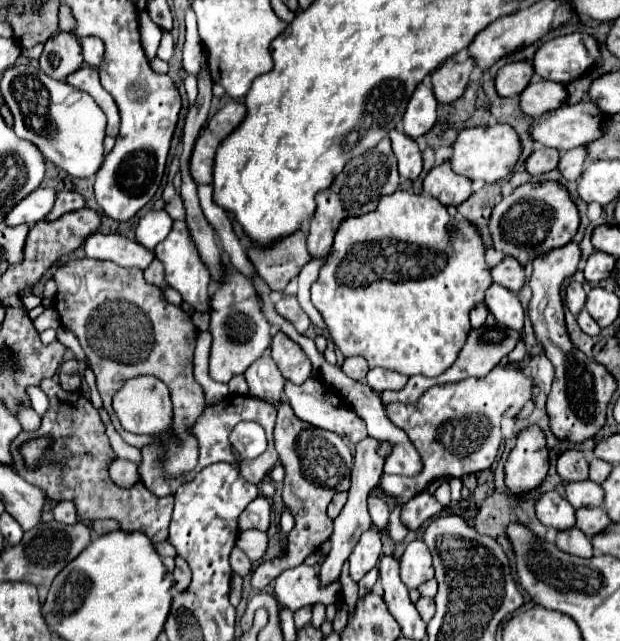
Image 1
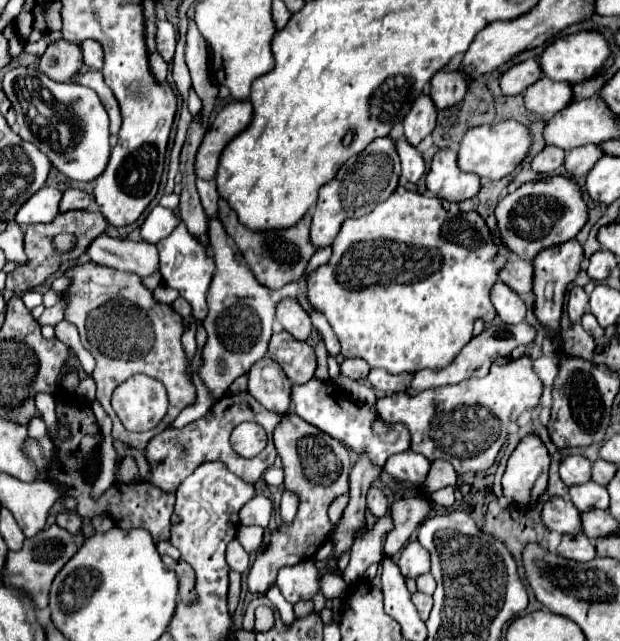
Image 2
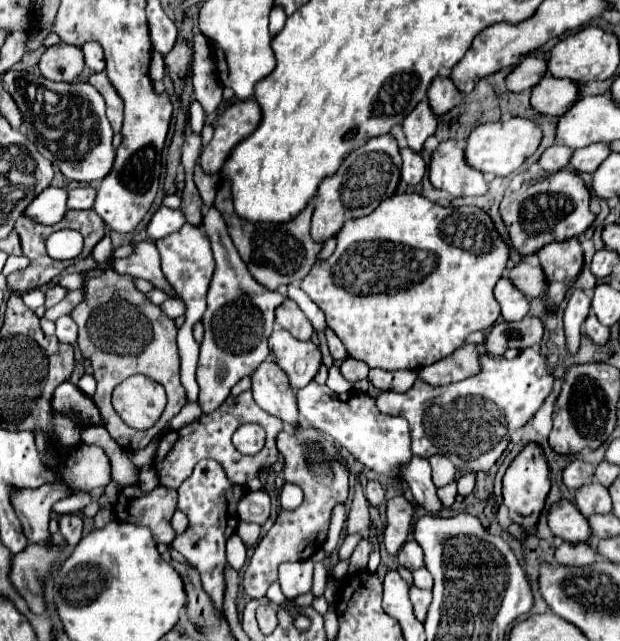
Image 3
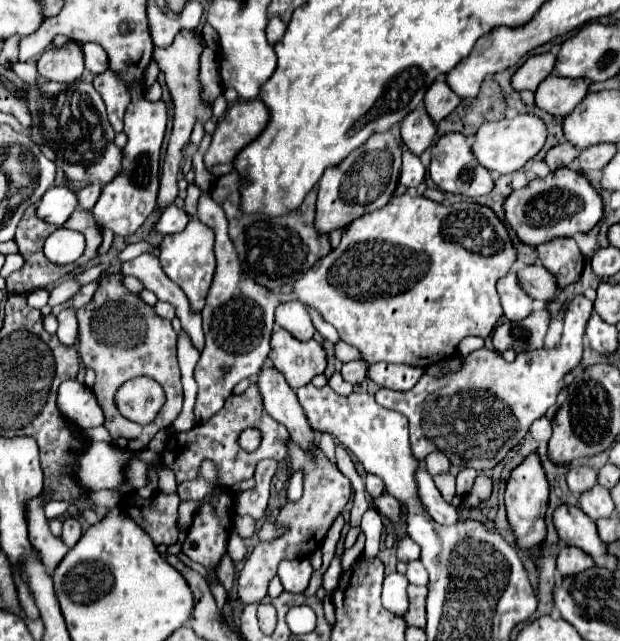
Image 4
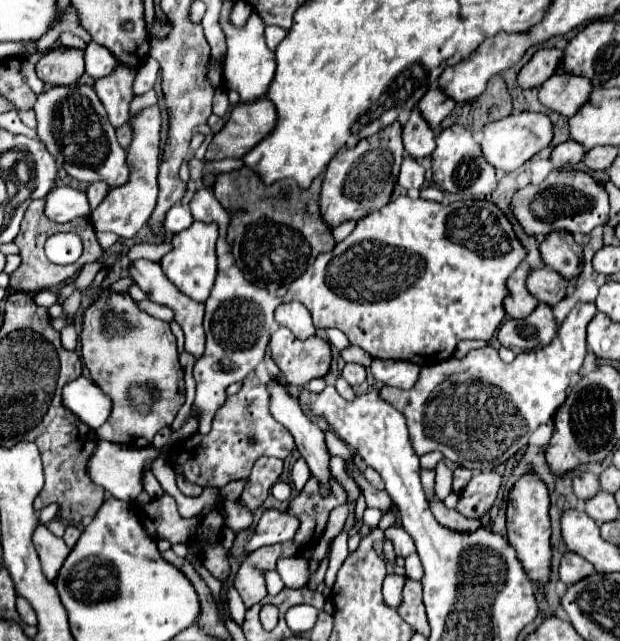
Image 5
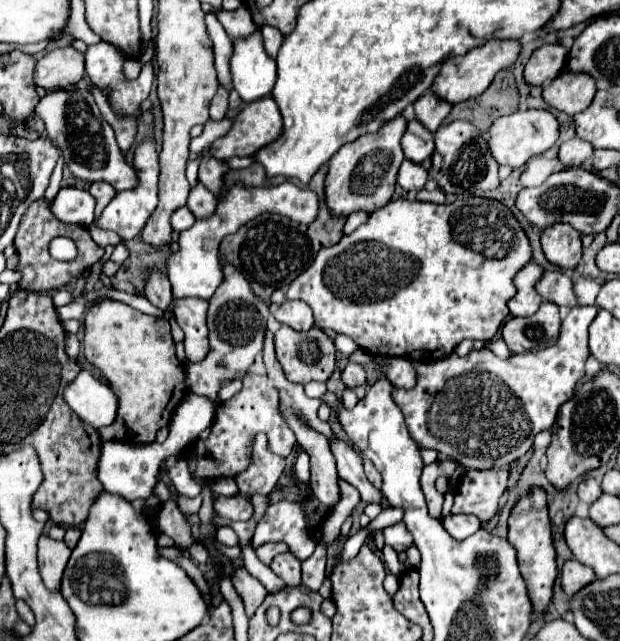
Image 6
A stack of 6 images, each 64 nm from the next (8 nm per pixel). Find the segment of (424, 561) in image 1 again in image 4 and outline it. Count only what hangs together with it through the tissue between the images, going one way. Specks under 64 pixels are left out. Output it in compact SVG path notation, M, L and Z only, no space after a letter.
M402 534L396 542L396 556L398 560L402 562L410 562L410 560L418 560L420 556L420 548L416 548L416 542L408 536L408 534Z

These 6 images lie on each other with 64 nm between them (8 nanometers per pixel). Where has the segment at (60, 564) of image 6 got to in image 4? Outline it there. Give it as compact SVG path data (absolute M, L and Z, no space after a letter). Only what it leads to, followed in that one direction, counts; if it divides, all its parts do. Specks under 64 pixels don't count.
M40 496L28 502L28 530L30 530L30 542L38 550L42 564L46 566L48 572L52 572L62 562L68 548L60 538L52 536L48 520L44 520L44 504Z

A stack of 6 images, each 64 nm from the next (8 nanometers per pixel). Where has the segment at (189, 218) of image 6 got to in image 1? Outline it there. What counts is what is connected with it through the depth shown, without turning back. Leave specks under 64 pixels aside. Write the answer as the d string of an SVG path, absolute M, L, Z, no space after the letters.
M150 210L136 228L136 240L146 248L154 248L170 234L172 224L174 220L166 214L166 210Z

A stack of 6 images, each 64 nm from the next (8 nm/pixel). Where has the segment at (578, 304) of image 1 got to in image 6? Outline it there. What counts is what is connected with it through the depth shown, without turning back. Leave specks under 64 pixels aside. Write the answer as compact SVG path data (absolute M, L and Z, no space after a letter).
M576 306L564 318L558 342L540 352L512 354L502 360L488 348L472 350L468 356L460 358L456 352L444 356L436 362L412 362L418 372L418 386L412 390L396 390L396 404L400 406L410 436L420 448L432 448L464 468L488 470L504 468L514 460L522 458L534 442L538 430L548 430L554 424L558 408L574 396L576 384L584 378L584 362L588 360L588 326L596 318L598 310L594 306Z

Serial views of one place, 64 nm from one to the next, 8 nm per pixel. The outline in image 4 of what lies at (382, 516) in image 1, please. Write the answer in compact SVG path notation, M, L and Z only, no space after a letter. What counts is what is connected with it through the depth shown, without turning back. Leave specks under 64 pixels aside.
M368 474L366 476L366 490L370 496L380 496L380 492L384 492L384 482L376 474Z

